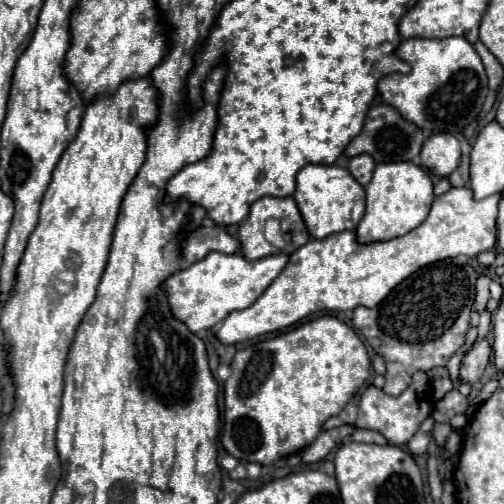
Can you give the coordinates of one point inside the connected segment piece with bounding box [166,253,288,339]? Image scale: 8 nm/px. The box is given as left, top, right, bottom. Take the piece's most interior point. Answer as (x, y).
(202, 295)

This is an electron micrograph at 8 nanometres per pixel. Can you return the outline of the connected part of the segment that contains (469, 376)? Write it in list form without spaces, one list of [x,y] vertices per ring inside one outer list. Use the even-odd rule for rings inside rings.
[[[486,337],[472,345],[472,349],[464,355],[462,365],[460,365],[460,377],[464,379],[464,383],[472,385],[474,381],[478,381],[482,377],[490,355],[492,355],[492,347]]]

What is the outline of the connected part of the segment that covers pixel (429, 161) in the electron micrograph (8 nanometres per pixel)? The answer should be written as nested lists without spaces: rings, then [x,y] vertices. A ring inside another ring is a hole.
[[[436,133],[424,141],[420,159],[434,175],[450,175],[460,163],[460,141],[450,133]]]

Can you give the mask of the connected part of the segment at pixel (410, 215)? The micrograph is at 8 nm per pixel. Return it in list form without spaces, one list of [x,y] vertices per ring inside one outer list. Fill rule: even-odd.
[[[412,161],[406,163],[380,163],[374,169],[372,181],[366,187],[366,213],[358,223],[356,237],[360,243],[372,241],[386,241],[398,235],[406,235],[414,227],[422,225],[426,215],[430,213],[430,205],[434,201],[434,185],[430,175],[414,165]]]

